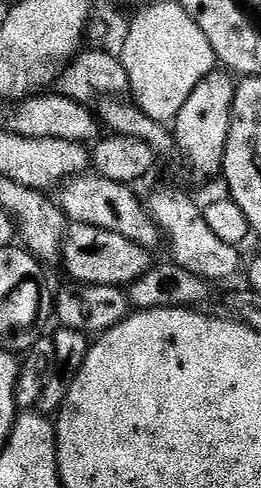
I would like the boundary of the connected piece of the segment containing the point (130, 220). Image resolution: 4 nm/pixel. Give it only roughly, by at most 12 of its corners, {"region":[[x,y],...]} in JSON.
{"region":[[101,177],[64,195],[71,222],[122,233],[149,249],[157,220],[131,186]]}

